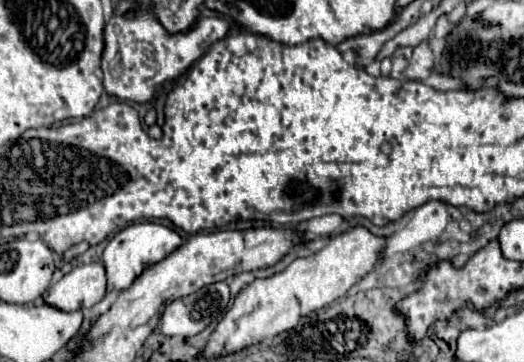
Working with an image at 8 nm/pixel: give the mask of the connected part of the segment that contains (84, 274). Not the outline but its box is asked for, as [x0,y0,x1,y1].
[44,261,106,311]

